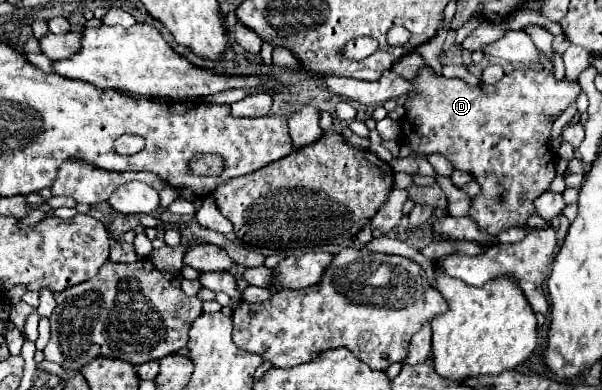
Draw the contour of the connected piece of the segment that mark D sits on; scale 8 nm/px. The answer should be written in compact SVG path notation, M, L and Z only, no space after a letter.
M430 67L420 69L414 79L404 79L394 69L388 69L376 81L358 81L350 77L320 77L318 85L328 93L369 106L376 106L390 98L404 95L406 114L402 119L402 133L404 133L402 143L408 143L408 147L416 155L430 155L430 153L444 155L454 165L454 169L468 173L480 185L480 193L472 197L468 217L478 225L480 231L490 235L500 235L510 227L524 227L528 223L528 217L536 215L534 199L550 187L556 175L554 169L556 155L546 145L554 117L558 117L570 103L574 103L576 95L580 93L578 83L568 83L566 79L556 81L552 71L536 71L536 69L518 69L504 75L494 85L480 83L476 87L466 85L460 79L446 79L434 73Z

